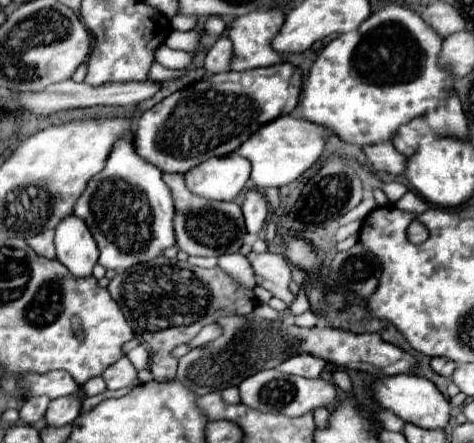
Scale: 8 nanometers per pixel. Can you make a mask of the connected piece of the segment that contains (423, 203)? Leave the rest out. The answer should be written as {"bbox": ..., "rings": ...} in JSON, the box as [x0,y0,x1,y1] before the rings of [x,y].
{"bbox":[395,192,429,214],"rings":[[[407,192],[399,202],[395,202],[395,206],[399,206],[401,210],[407,210],[407,212],[421,214],[429,208],[429,202],[425,198],[421,198],[419,194],[415,194],[415,192]]]}

